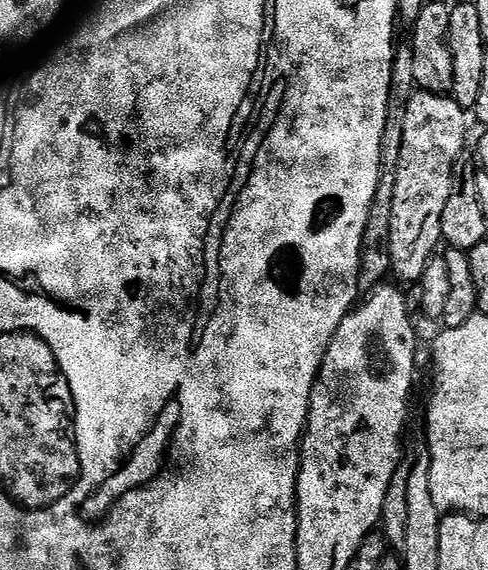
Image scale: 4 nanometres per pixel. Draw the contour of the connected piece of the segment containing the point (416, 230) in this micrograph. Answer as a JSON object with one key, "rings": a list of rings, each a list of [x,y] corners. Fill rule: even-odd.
{"rings":[[[421,89],[415,90],[414,94],[410,96],[410,100],[408,101],[408,109],[404,113],[404,129],[402,130],[402,148],[400,149],[400,161],[398,162],[398,172],[396,173],[396,197],[392,199],[392,237],[390,238],[390,256],[392,257],[392,275],[393,278],[398,278],[397,282],[402,285],[409,285],[419,282],[421,280],[422,275],[428,269],[428,265],[430,264],[431,259],[435,258],[436,252],[434,251],[438,247],[438,243],[441,244],[443,242],[442,238],[442,222],[444,221],[444,205],[448,205],[448,197],[452,197],[452,193],[456,189],[456,168],[459,166],[460,160],[463,158],[462,150],[466,147],[466,115],[468,119],[468,111],[467,108],[461,107],[460,104],[455,101],[449,94],[437,95],[436,93],[432,93],[431,91],[423,91]]]}

